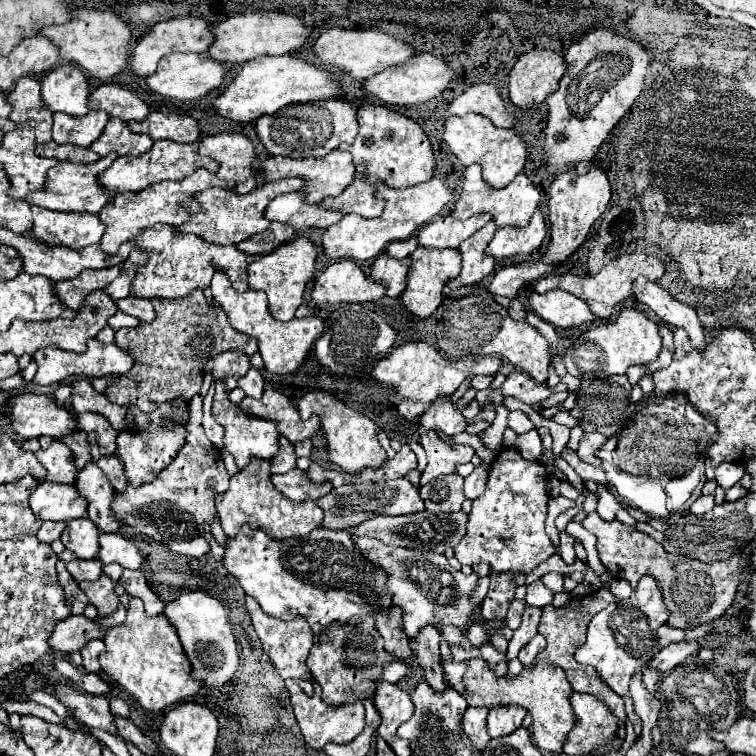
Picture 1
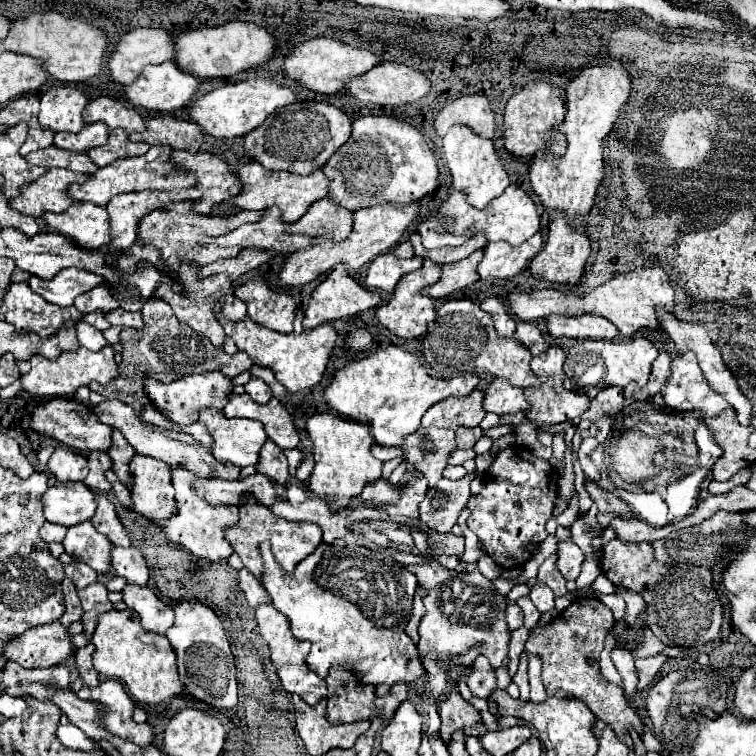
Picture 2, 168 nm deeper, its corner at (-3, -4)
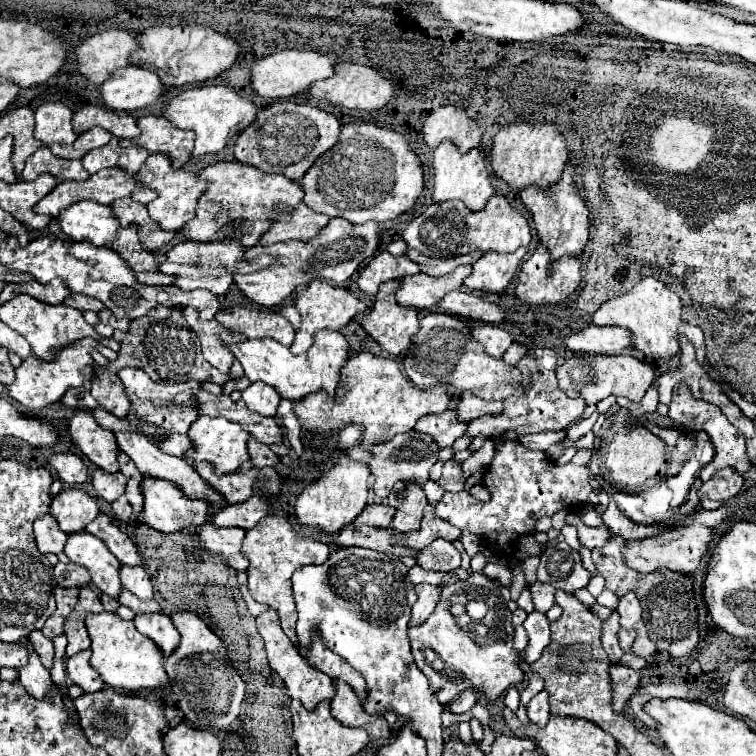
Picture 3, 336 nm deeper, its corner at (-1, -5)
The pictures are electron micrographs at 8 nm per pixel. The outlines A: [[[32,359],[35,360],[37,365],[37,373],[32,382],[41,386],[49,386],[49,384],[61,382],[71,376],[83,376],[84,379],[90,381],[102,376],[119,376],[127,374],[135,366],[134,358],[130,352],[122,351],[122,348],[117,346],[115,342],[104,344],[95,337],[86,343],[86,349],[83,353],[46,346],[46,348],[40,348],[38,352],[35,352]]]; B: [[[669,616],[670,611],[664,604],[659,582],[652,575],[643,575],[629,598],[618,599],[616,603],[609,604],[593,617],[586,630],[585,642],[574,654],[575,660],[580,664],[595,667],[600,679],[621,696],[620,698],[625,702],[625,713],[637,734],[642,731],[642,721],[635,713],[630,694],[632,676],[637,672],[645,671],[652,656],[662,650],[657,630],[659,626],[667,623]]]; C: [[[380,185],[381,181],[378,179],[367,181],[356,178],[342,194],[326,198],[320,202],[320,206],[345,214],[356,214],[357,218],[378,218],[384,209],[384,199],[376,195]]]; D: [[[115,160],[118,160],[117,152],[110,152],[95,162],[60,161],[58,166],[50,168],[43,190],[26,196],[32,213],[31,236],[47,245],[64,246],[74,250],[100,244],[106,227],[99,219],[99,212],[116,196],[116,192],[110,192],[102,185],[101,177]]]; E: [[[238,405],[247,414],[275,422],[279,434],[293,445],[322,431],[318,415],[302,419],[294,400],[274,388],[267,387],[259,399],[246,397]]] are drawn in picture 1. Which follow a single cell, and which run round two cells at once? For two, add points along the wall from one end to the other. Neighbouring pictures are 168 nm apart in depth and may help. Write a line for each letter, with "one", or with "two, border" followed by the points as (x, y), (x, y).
A: one
B: one
C: one
D: two, border (30, 205), (39, 204), (51, 209), (86, 211), (98, 215)
E: one

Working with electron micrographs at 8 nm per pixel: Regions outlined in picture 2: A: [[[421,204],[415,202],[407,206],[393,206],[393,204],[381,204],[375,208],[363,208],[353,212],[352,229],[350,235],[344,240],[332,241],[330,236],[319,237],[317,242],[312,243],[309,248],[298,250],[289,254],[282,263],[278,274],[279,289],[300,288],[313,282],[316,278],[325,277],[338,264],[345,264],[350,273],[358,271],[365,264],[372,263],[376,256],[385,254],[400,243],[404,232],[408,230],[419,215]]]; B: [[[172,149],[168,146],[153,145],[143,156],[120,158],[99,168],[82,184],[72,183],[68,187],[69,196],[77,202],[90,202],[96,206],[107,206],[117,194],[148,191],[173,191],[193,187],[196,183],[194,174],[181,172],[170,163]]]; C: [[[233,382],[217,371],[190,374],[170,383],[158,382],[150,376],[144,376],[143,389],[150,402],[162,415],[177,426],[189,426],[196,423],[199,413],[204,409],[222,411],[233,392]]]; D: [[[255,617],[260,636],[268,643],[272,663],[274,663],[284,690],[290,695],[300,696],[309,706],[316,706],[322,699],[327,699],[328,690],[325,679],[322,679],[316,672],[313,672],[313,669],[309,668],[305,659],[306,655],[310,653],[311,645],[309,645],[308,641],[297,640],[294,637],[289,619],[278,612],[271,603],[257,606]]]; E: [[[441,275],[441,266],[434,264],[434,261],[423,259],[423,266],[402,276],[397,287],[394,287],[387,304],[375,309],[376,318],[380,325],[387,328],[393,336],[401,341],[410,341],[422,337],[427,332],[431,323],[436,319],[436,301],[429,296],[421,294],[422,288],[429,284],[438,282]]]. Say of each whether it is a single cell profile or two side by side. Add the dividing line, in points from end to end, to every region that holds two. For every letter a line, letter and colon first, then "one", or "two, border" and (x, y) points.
A: one
B: one
C: one
D: one
E: one

